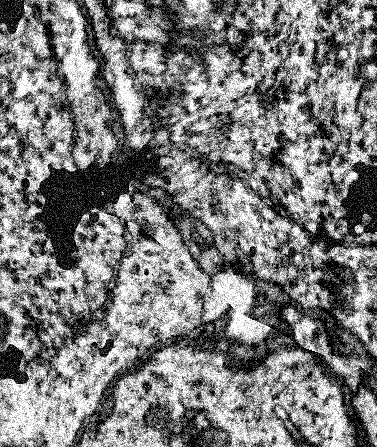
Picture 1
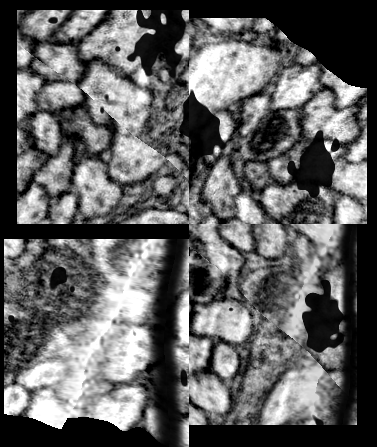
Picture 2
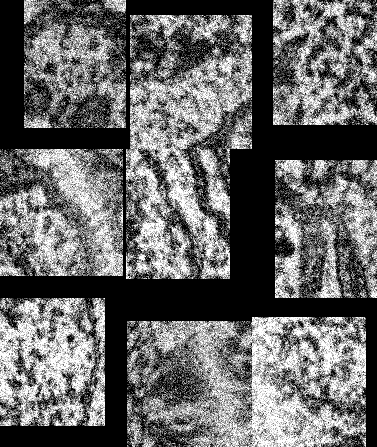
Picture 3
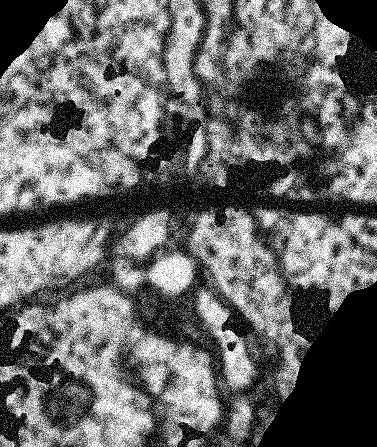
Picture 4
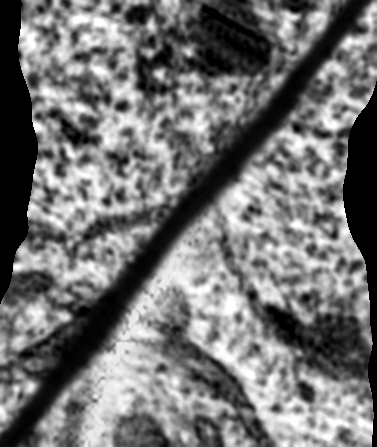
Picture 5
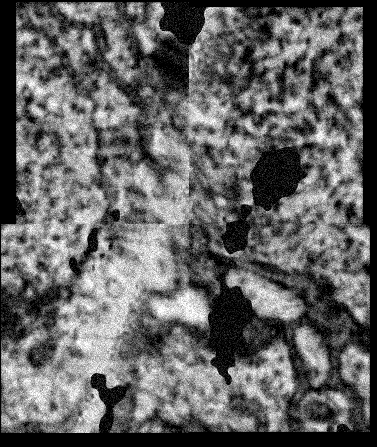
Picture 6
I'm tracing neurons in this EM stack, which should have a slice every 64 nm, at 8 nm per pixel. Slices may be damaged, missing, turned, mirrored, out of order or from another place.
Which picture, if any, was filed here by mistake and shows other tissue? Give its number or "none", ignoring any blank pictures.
2

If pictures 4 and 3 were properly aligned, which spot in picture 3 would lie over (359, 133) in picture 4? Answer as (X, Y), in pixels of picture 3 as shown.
(297, 2)

